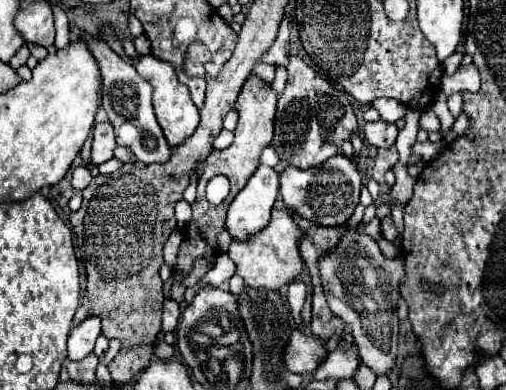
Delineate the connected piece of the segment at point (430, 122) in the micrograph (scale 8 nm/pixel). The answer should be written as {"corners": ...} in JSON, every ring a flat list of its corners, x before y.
{"corners":[[432,109,422,111,422,117,420,117,420,127,422,127,422,129,426,129,428,133,430,133,430,131,438,131,438,133,440,133,440,131,442,131,442,129,440,129,440,119,436,117,436,113,434,113]]}

